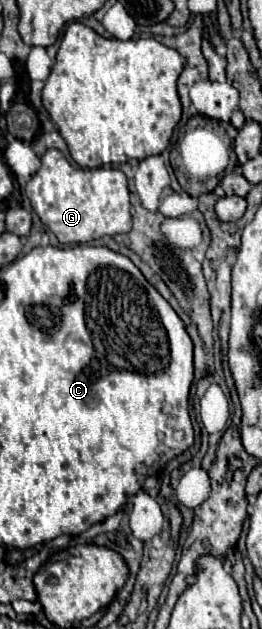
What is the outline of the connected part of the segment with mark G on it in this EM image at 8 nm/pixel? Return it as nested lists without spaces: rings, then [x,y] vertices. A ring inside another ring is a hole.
[[[48,150],[42,156],[42,168],[26,184],[26,194],[34,212],[40,216],[60,244],[82,244],[106,234],[122,234],[132,228],[130,192],[122,170],[112,166],[95,169],[72,166],[60,150]]]

